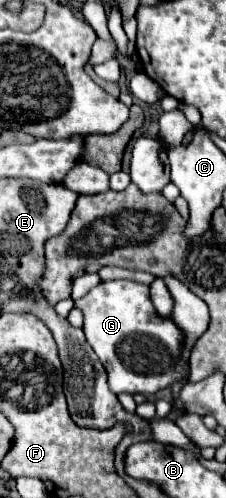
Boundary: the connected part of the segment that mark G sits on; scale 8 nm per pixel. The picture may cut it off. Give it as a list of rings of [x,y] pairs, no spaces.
[[[131,280],[99,282],[83,298],[75,300],[75,308],[83,312],[87,344],[105,366],[111,392],[149,396],[185,374],[185,364],[179,360],[181,332],[169,318],[155,312],[149,300],[149,286]]]

